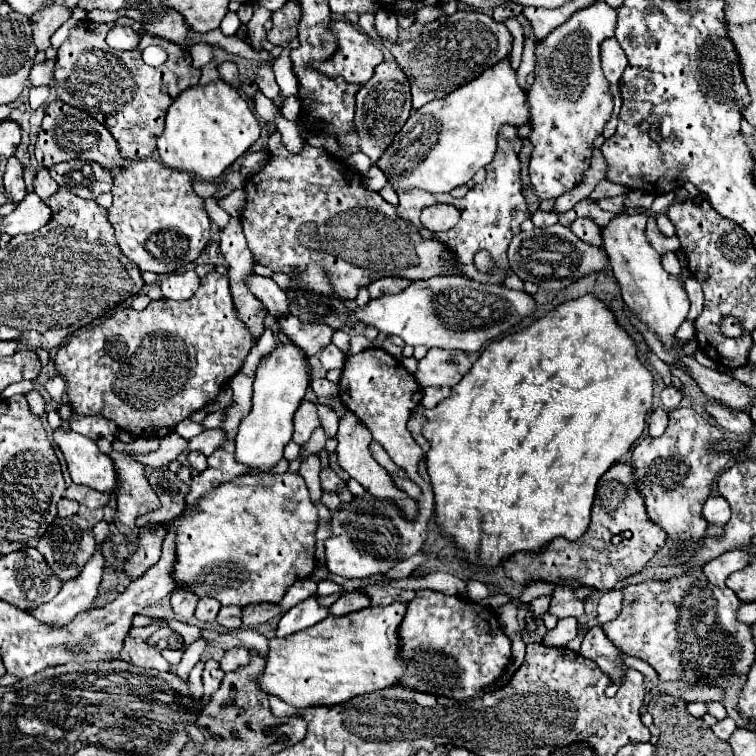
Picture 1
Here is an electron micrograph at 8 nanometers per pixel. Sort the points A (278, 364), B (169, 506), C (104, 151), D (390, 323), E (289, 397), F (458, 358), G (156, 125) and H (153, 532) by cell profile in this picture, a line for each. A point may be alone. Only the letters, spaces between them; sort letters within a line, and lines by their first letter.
A E
B
C
D
F
G
H

